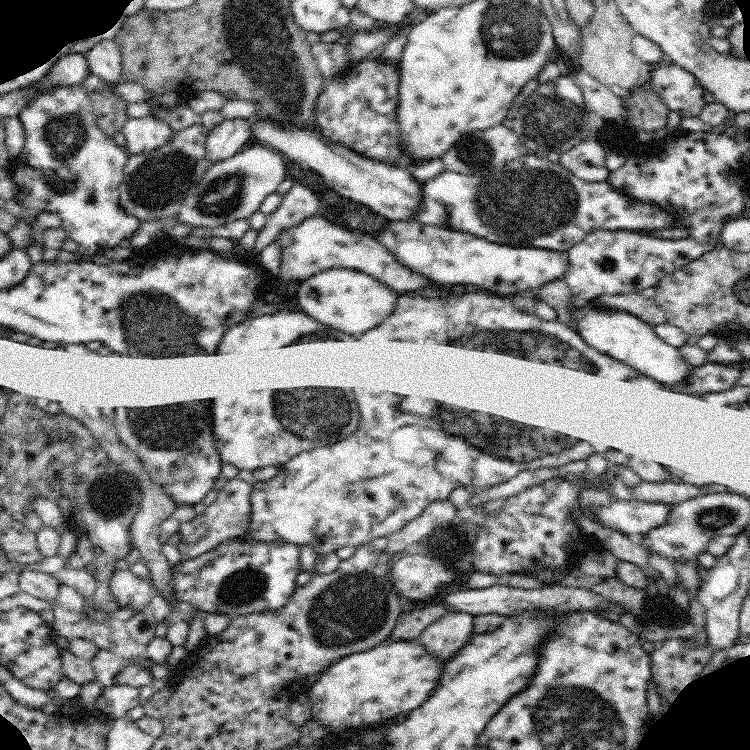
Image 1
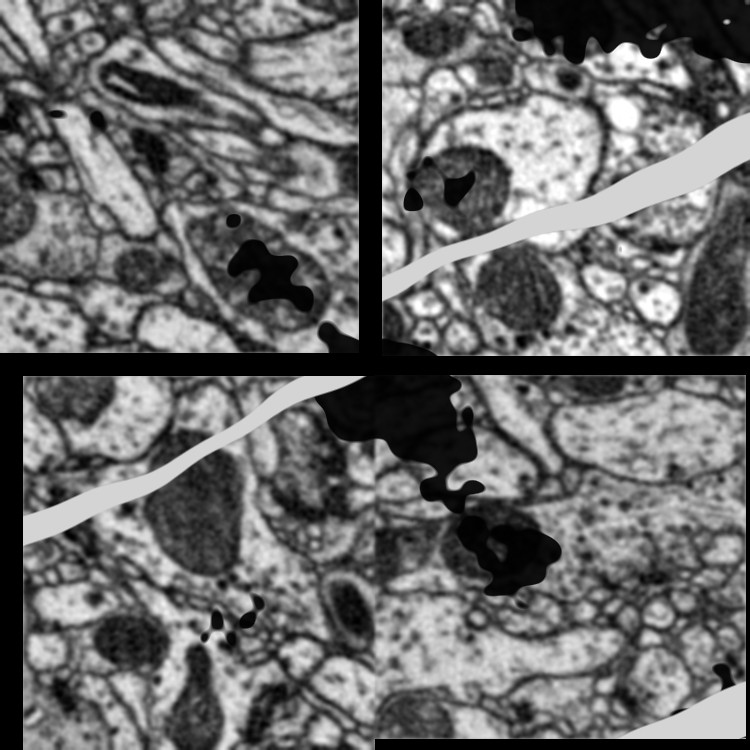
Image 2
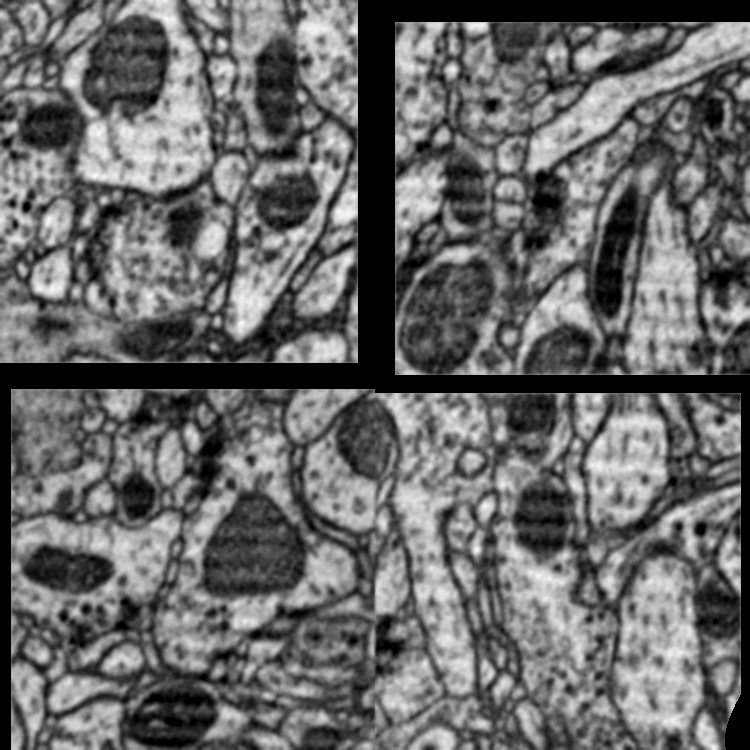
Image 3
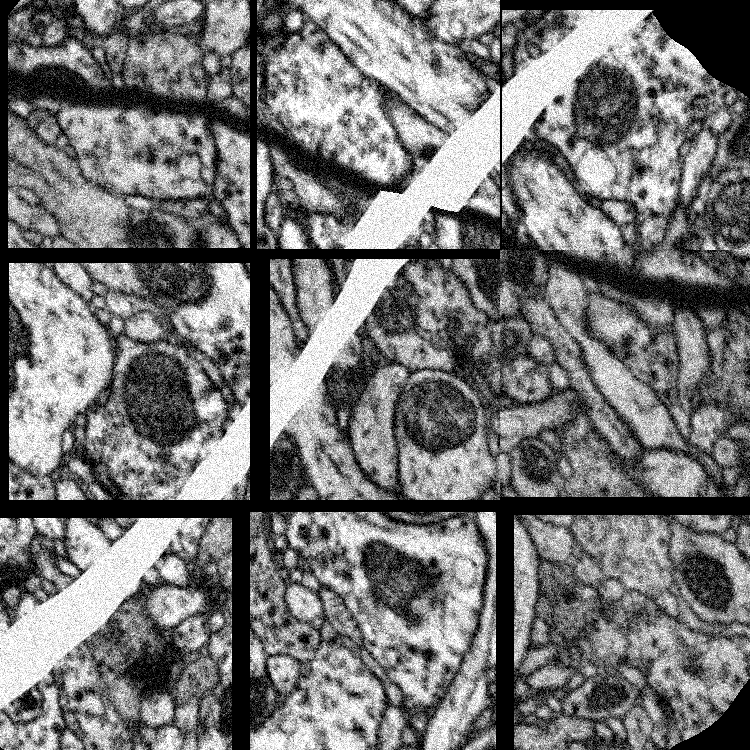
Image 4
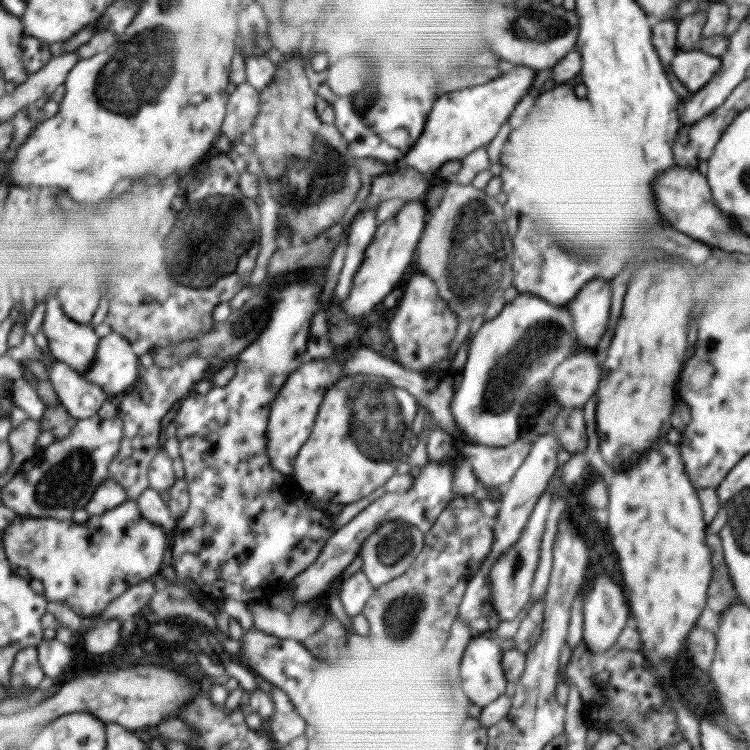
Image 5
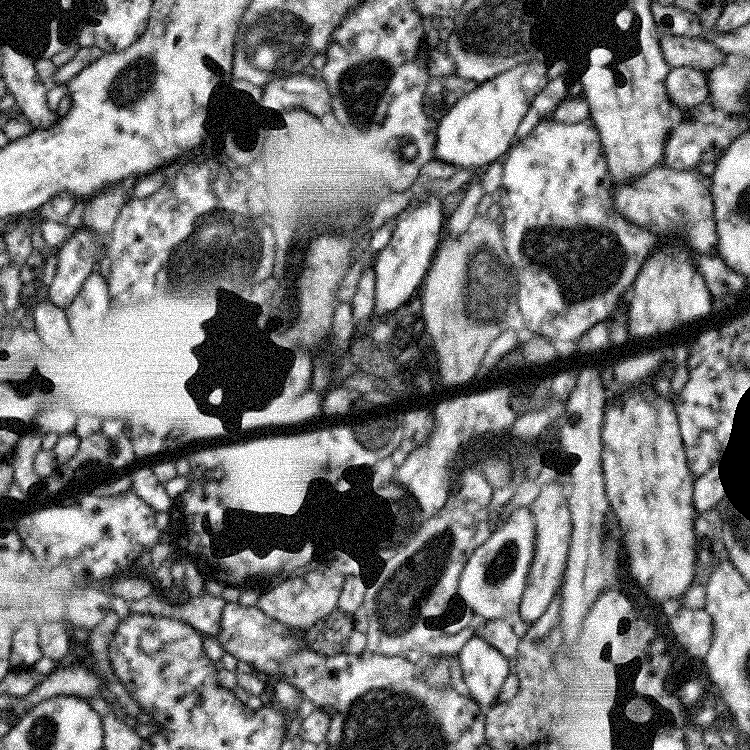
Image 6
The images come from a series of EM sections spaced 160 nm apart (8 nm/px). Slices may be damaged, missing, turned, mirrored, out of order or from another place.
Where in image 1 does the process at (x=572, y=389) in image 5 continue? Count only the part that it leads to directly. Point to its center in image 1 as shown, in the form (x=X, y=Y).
(x=446, y=636)

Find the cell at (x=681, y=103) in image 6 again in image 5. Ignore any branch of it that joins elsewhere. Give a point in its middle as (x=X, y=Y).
(x=693, y=68)

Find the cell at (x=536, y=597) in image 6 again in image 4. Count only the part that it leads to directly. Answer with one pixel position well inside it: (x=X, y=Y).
(x=706, y=424)

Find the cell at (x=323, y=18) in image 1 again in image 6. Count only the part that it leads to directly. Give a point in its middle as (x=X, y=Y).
(x=86, y=316)

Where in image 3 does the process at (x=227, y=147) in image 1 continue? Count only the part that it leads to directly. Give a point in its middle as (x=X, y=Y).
(x=119, y=401)

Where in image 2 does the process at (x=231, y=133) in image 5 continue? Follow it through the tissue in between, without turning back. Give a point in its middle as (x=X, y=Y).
(x=443, y=95)

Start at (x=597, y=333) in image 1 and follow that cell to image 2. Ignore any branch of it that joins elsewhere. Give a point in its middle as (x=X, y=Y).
(x=103, y=173)

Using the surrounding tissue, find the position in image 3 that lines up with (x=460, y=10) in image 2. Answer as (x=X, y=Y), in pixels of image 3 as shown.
(x=299, y=76)

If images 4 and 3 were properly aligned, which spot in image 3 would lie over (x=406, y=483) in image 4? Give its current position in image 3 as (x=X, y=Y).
(x=308, y=459)

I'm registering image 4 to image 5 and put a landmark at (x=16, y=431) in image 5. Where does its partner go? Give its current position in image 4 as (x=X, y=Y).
(x=176, y=707)

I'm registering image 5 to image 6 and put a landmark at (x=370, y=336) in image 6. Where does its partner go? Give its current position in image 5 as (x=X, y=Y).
(x=363, y=314)

